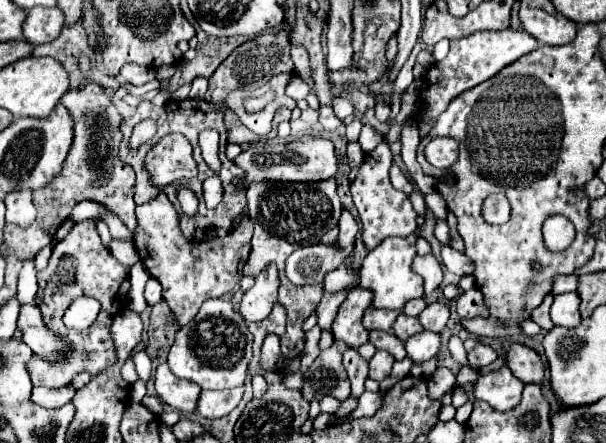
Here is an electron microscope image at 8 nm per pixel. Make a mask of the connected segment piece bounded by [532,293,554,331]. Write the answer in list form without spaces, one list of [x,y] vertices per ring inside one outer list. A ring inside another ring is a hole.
[[[550,293],[550,295],[544,299],[544,303],[536,309],[536,315],[532,315],[532,321],[536,321],[544,331],[552,331],[552,329],[554,329],[554,323],[552,323],[552,319],[550,319],[550,305],[552,305],[552,301],[554,301],[554,295]]]

